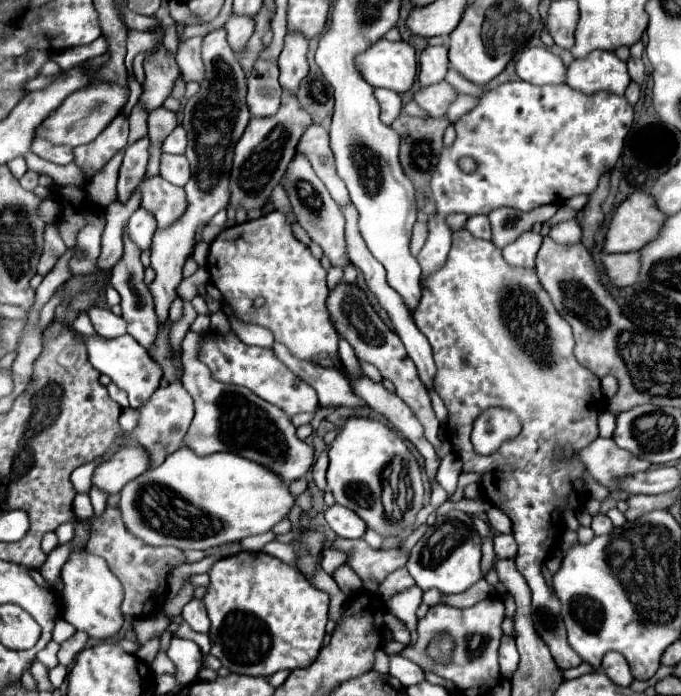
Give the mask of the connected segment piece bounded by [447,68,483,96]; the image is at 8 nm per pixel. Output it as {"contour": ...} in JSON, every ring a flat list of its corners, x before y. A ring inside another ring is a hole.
{"contour":[[453,68,447,72,447,82,455,88,457,94,471,94,471,96,481,96,481,94,483,94,483,88,481,88,481,86,465,80,465,78,459,76,459,72,453,70]]}

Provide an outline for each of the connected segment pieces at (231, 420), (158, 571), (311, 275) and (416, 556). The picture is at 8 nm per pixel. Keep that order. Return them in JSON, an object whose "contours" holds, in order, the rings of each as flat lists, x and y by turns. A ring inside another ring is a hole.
{"contours":[[[189,330,181,342,185,366,181,382,195,400,195,418,185,436,185,446,193,448,199,456,207,456,213,452,239,454,269,468,287,484,303,478,313,464,313,446,295,436,295,426,291,418,275,404,261,400,243,386,237,386,235,392,233,386,211,380,209,368,197,360,201,340,203,334]],[[107,506,107,510,101,516,91,518,89,522,91,522,91,532,85,550,105,558,111,572,121,580,123,590,125,590,125,600,121,606,123,614,133,616,133,618,145,618,159,612,161,608,145,608,145,604,151,598,157,598,159,604,163,602,167,594,167,576,177,566,185,564,185,554,179,552,179,548,167,548,167,546,151,548,143,544,143,540,127,532,127,528,121,522,121,512,117,506]],[[271,212,223,230,211,242,207,260,207,272,211,274,213,284,221,290,237,318,269,328,275,340,285,344,291,354,301,360,341,368,337,356,339,334,335,332,325,306,329,294,325,282,327,272,321,262,313,258,311,250,293,236,291,226,281,212],[255,298,265,298,265,304,255,308]],[[451,510,437,516,435,524,429,526,423,538,413,546,405,568,413,576,415,584,425,590,439,590,443,594,459,594,481,580,481,538,475,530,473,518,465,512]]]}

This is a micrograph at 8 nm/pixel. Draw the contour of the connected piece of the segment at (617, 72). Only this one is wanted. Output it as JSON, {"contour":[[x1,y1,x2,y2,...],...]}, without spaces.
{"contour":[[591,52,587,60,573,60,567,68,567,84,583,94,611,92,623,96,629,82,627,64,611,52]]}

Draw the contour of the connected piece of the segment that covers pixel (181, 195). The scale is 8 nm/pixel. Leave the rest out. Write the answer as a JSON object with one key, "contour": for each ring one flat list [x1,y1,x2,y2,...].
{"contour":[[161,176,143,178,135,192,141,194,141,208,155,216,157,228,171,226,183,216,183,208,187,208,185,190,169,184]]}

